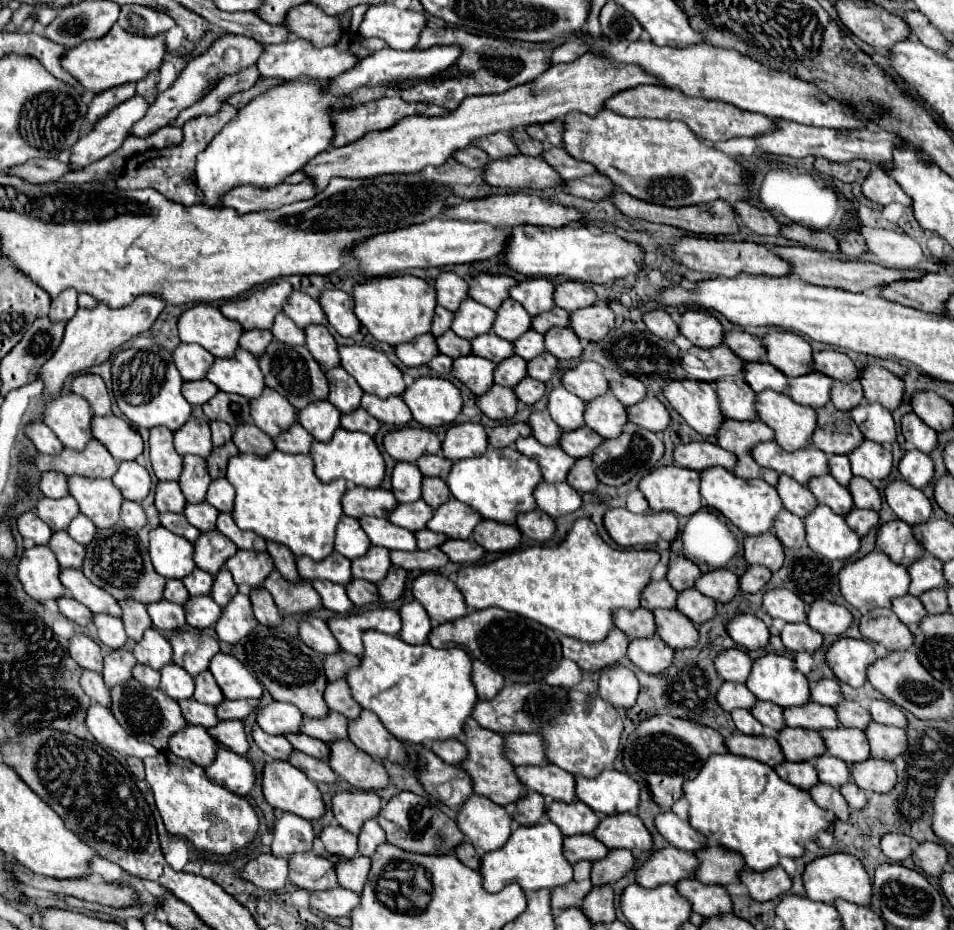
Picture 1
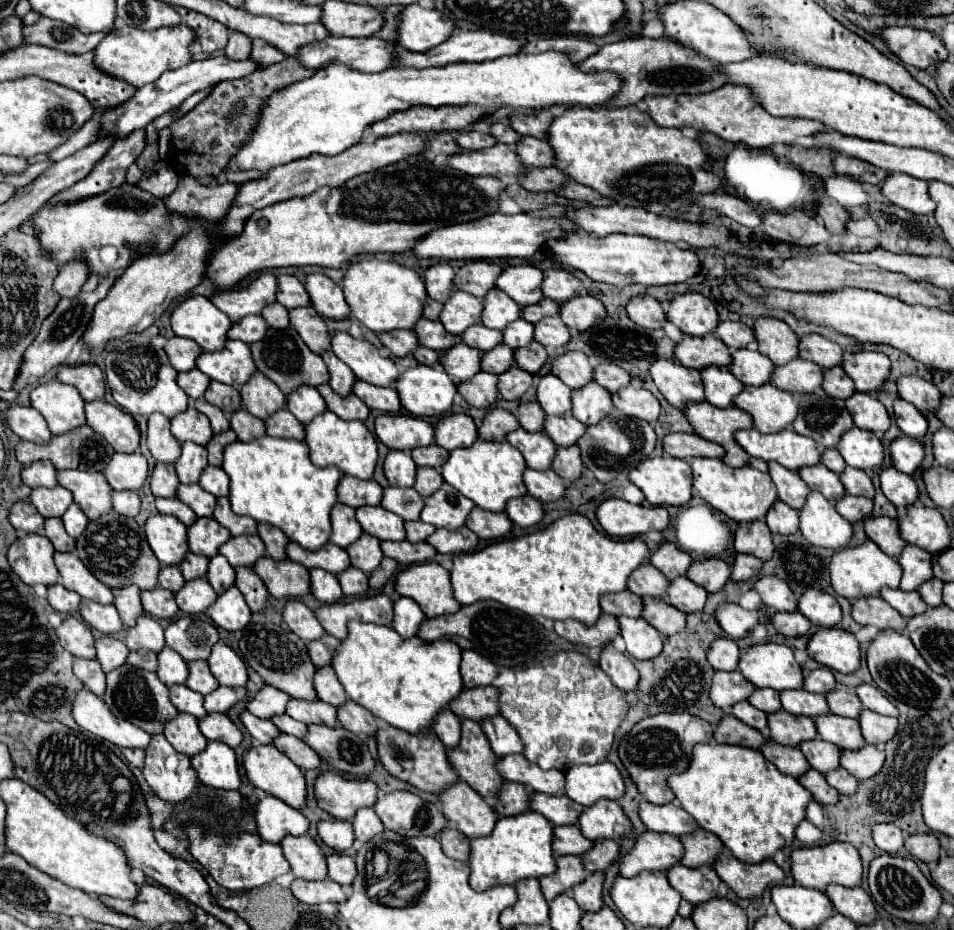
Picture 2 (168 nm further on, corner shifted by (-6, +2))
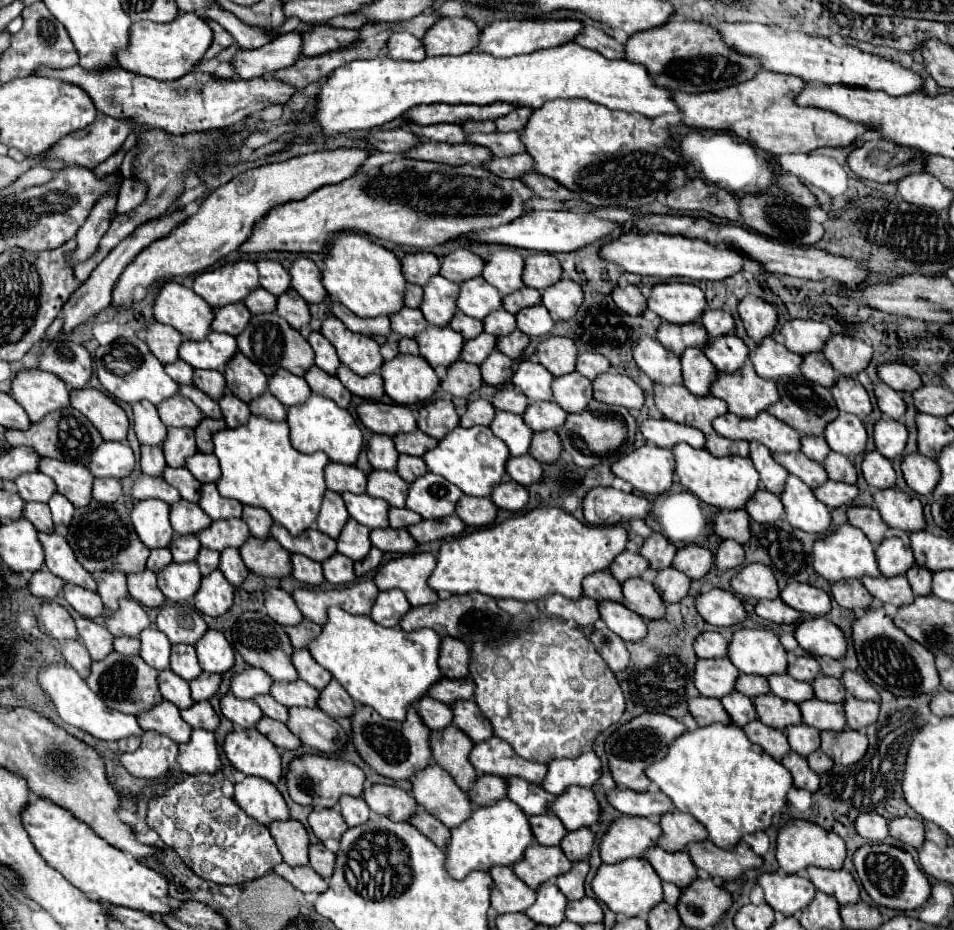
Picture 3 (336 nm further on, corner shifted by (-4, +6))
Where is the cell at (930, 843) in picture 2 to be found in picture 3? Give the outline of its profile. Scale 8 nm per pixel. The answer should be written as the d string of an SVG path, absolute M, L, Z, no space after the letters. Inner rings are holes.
M896 817L888 823L888 833L900 843L906 843L914 849L920 849L924 843L924 825L920 819L910 819L910 817Z

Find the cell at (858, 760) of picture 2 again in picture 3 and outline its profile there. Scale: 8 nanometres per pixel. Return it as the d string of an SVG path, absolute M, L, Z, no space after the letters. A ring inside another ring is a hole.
M844 729L840 733L820 731L820 739L822 739L820 749L830 759L834 759L834 763L840 763L840 765L852 765L860 761L860 757L864 757L868 749L866 735L854 729Z

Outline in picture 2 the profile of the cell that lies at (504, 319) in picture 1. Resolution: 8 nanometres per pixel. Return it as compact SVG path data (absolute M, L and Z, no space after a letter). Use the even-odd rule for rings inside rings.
M492 289L492 293L484 297L482 325L504 331L512 321L520 317L522 317L522 307L516 301L512 301L506 293L502 293L500 289Z

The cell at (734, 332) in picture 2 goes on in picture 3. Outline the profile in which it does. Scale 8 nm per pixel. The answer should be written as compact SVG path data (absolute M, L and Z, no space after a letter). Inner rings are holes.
M706 309L702 313L700 321L712 339L734 333L734 319L730 313L726 313L722 309Z

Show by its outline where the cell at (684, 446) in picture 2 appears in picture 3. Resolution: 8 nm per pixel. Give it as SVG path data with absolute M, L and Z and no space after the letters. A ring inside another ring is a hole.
M646 419L640 423L640 431L642 431L644 439L656 447L672 449L680 441L684 441L696 449L704 447L704 433L700 433L698 429L692 429L688 425L674 423L674 421Z

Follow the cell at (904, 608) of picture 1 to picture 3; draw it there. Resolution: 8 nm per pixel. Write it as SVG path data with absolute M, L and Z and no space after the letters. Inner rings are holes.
M864 575L860 581L868 589L868 593L876 601L882 601L882 603L892 603L892 605L900 607L900 605L912 603L912 599L914 599L914 593L912 593L904 575L896 575L896 577L884 577L884 575L868 577L868 575Z

